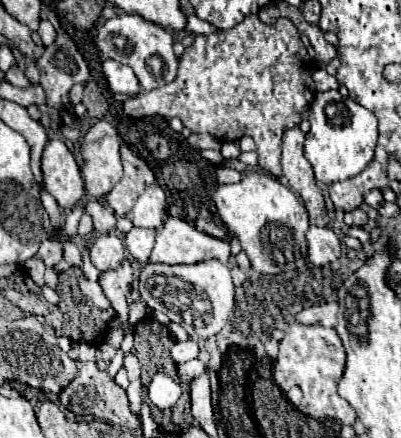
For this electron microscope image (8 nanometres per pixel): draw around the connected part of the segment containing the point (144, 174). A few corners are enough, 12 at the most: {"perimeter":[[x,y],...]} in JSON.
{"perimeter":[[120,145],[124,177],[106,195],[116,215],[132,211],[156,181],[144,159]]}

